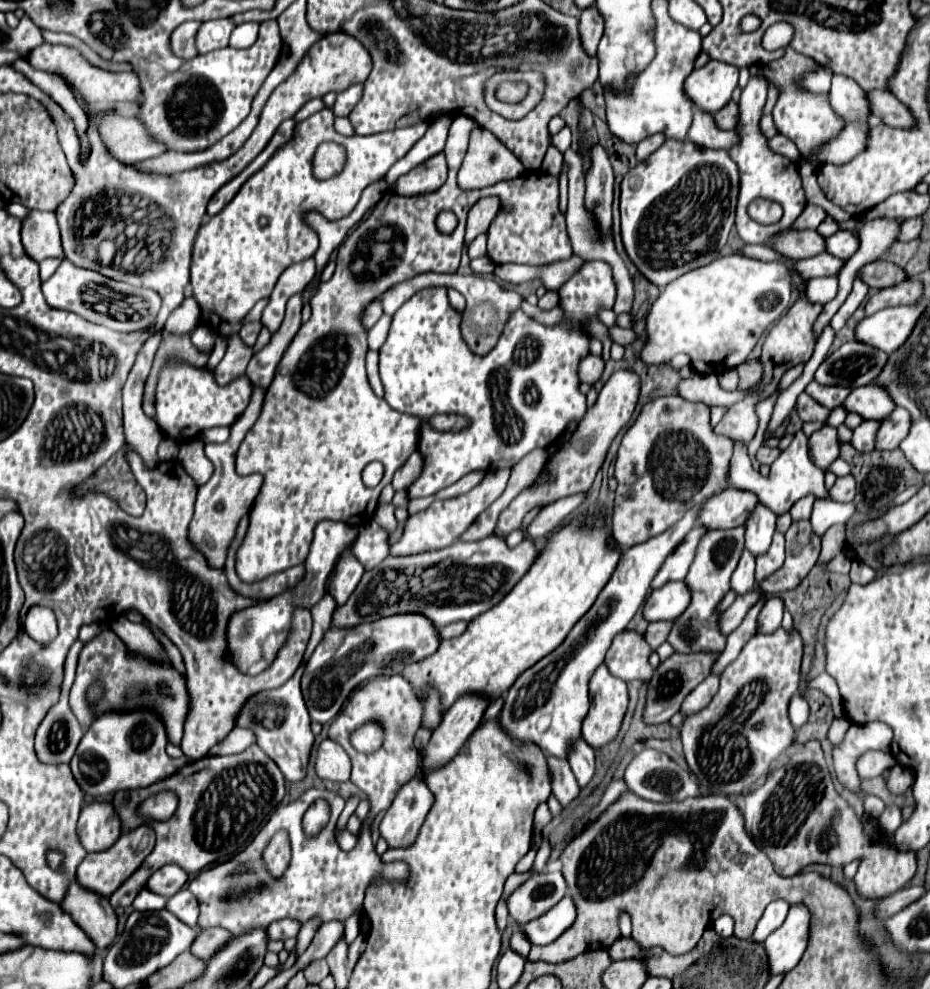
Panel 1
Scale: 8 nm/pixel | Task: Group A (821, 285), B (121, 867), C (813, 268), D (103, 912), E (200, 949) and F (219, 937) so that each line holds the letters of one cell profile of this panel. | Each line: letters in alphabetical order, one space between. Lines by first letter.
A
B
C
D
E F

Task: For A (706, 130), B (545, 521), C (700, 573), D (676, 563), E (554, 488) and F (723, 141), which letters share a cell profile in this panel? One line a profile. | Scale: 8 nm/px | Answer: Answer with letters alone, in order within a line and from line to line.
A F
B
C
D
E

